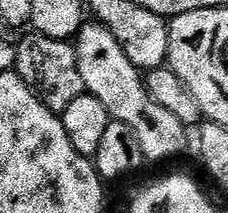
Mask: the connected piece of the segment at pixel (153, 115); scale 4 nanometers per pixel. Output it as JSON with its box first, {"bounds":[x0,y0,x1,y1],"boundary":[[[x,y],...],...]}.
{"bounds":[75,19,187,162],"boundary":[[[95,19],[86,20],[75,38],[75,48],[85,92],[95,95],[95,99],[107,107],[112,120],[127,123],[127,127],[135,131],[135,139],[139,139],[139,147],[143,147],[146,162],[165,161],[184,151],[187,126],[149,97],[142,70],[135,68],[131,59],[127,59],[123,47],[119,47],[119,39],[115,39],[107,27]]]}

